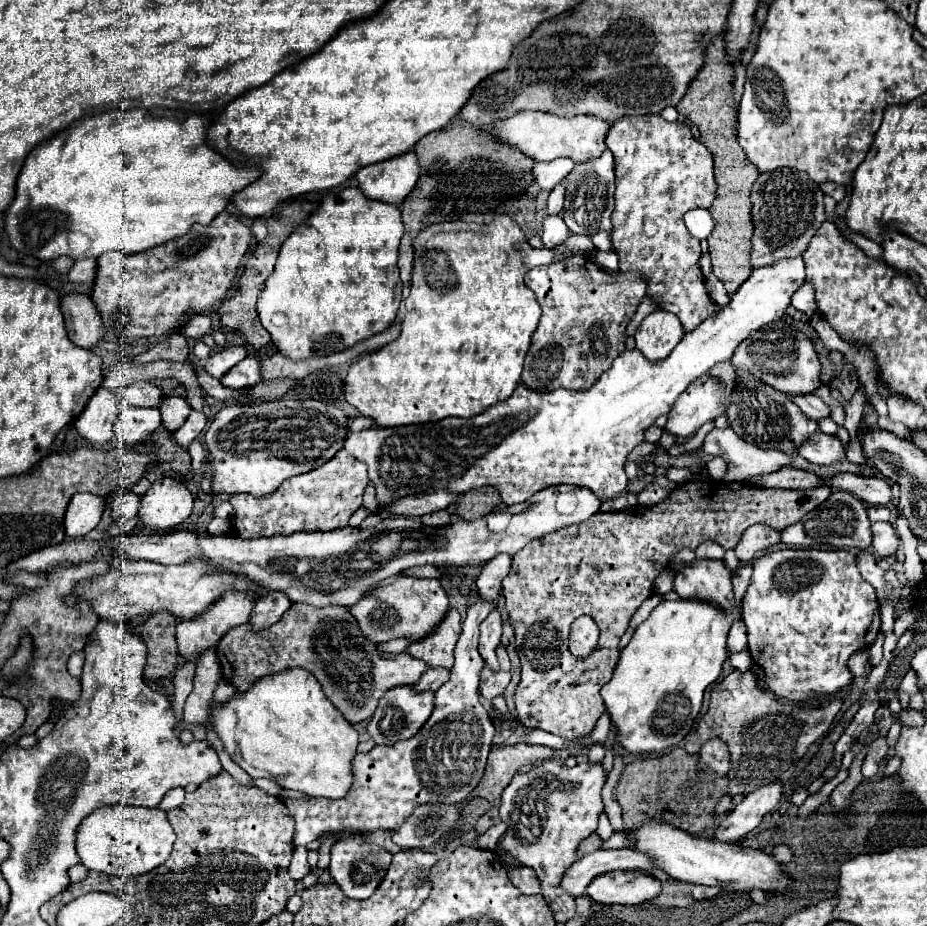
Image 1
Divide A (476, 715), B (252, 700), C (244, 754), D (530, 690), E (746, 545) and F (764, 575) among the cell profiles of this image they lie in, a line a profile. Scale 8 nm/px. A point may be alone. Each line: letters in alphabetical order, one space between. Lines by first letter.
A
B C
D
E
F

